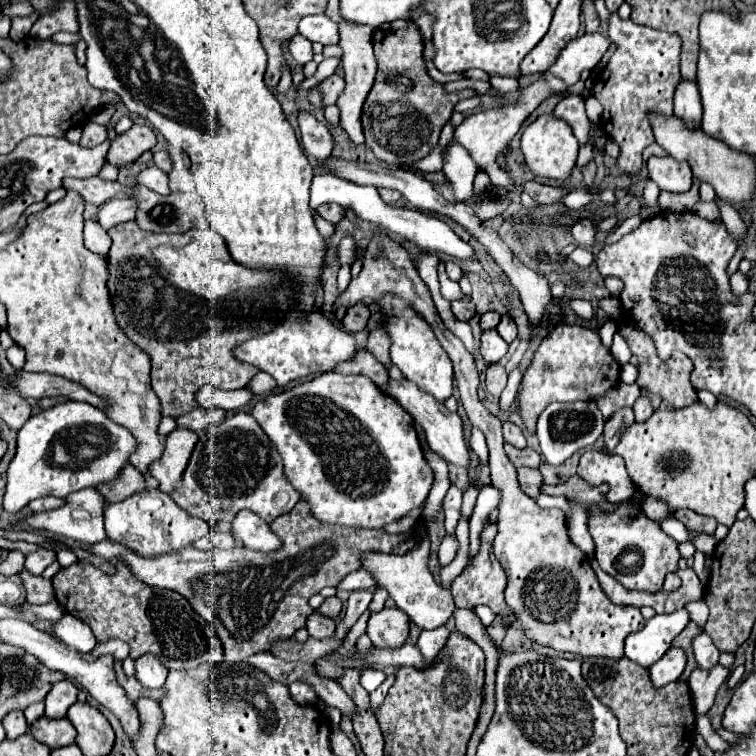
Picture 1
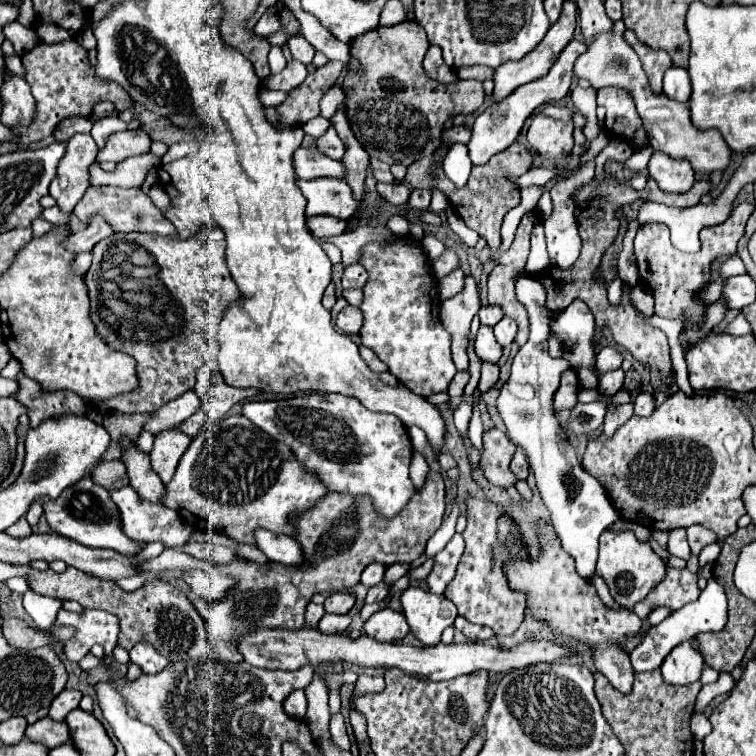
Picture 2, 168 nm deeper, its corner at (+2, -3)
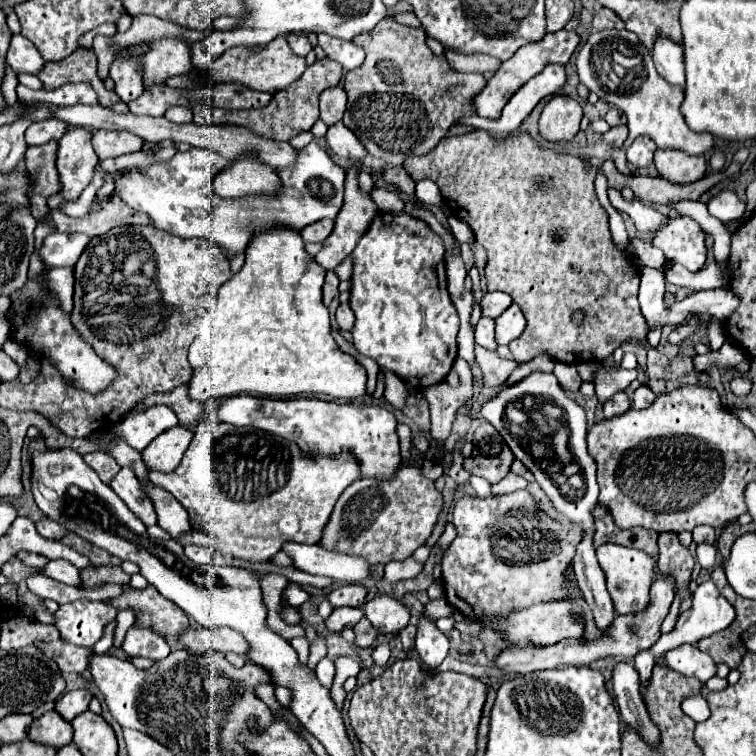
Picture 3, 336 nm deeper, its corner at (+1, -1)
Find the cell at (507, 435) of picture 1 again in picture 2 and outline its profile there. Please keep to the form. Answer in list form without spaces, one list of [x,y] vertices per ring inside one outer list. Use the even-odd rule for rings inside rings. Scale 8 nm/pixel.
[[[489,429],[483,435],[481,451],[481,469],[485,477],[499,487],[515,487],[519,481],[509,469],[509,461],[515,453],[515,443],[499,429]]]

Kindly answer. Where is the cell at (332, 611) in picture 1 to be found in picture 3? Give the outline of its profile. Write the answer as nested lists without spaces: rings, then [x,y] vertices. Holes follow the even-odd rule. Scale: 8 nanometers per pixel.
[[[342,585],[328,593],[328,599],[334,607],[360,607],[366,599],[368,589],[364,585]]]

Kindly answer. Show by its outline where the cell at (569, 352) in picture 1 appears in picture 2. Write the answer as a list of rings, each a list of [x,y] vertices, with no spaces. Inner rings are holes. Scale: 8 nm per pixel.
[[[573,369],[563,371],[561,375],[561,385],[553,397],[553,407],[555,409],[571,409],[577,403],[577,391],[579,391],[579,377]]]

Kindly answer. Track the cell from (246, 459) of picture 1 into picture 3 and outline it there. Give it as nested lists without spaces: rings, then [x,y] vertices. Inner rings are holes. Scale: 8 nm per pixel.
[[[200,421],[194,427],[192,449],[184,455],[184,461],[172,473],[150,471],[148,477],[170,491],[190,515],[194,531],[204,531],[218,537],[218,543],[210,547],[224,557],[240,557],[248,561],[272,559],[286,541],[314,545],[322,539],[322,531],[332,515],[332,509],[342,491],[356,479],[360,479],[358,459],[352,453],[338,455],[310,455],[296,443],[270,435],[260,429],[236,429],[234,425],[220,425],[212,421]]]

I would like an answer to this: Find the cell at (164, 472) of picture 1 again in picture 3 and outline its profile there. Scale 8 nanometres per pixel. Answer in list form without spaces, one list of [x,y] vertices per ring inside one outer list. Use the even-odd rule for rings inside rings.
[[[182,425],[168,429],[168,433],[166,431],[160,433],[160,437],[156,437],[142,451],[144,463],[148,465],[148,469],[156,469],[156,471],[164,471],[164,473],[174,471],[180,465],[192,437],[194,437],[194,433]]]

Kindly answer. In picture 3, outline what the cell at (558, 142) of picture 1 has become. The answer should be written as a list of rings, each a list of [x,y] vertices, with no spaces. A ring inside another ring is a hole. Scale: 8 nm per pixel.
[[[554,95],[538,121],[540,135],[546,141],[570,141],[580,129],[580,119],[582,119],[582,107],[576,99],[568,95]]]

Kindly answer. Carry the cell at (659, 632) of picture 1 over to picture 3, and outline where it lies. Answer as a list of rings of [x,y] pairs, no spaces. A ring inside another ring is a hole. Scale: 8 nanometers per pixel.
[[[712,581],[700,583],[698,589],[694,591],[692,607],[680,615],[676,627],[674,627],[670,633],[662,635],[662,637],[656,641],[656,645],[652,645],[652,649],[646,649],[644,653],[638,653],[638,655],[636,655],[634,663],[636,663],[636,671],[638,671],[638,675],[640,675],[640,683],[642,683],[644,687],[648,687],[656,657],[664,655],[666,651],[670,651],[670,649],[674,649],[674,647],[678,647],[678,645],[682,645],[682,643],[692,643],[692,645],[694,645],[694,643],[698,643],[700,639],[704,639],[704,637],[708,637],[708,635],[712,635],[712,633],[718,633],[718,631],[726,629],[726,627],[734,621],[734,617],[736,617],[734,607],[716,591],[716,585],[714,585]]]

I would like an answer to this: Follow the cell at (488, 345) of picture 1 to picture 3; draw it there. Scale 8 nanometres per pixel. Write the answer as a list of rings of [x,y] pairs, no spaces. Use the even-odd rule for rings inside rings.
[[[482,317],[476,325],[476,343],[490,349],[490,351],[496,351],[498,343],[494,339],[494,319],[490,317]]]

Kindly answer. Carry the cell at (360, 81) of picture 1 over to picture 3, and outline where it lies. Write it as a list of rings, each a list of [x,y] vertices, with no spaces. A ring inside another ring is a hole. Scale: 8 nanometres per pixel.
[[[352,167],[348,173],[346,173],[345,185],[344,185],[344,205],[340,209],[340,213],[336,215],[336,221],[334,221],[334,231],[324,239],[322,243],[322,249],[320,253],[314,257],[314,261],[324,267],[324,269],[334,269],[344,257],[348,257],[354,250],[356,241],[360,239],[360,235],[368,229],[372,217],[378,213],[378,207],[376,203],[370,199],[368,193],[362,193],[360,187],[358,187],[358,169]]]

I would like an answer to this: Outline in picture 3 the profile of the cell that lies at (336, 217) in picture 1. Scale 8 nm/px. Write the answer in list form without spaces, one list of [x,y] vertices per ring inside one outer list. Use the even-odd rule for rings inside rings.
[[[320,219],[320,221],[304,227],[300,235],[302,235],[302,239],[306,243],[322,243],[332,233],[332,229],[334,229],[334,221],[332,219]]]

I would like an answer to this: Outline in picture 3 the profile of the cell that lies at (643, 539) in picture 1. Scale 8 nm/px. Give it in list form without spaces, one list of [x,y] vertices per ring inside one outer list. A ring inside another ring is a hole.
[[[606,543],[602,547],[596,549],[598,555],[598,563],[606,573],[606,585],[608,585],[608,593],[614,601],[616,613],[618,615],[626,615],[626,613],[640,613],[648,607],[650,597],[648,597],[648,589],[652,583],[652,577],[656,575],[656,563],[654,559],[650,559],[646,553],[640,553],[638,549],[628,549],[622,545],[612,545]]]

